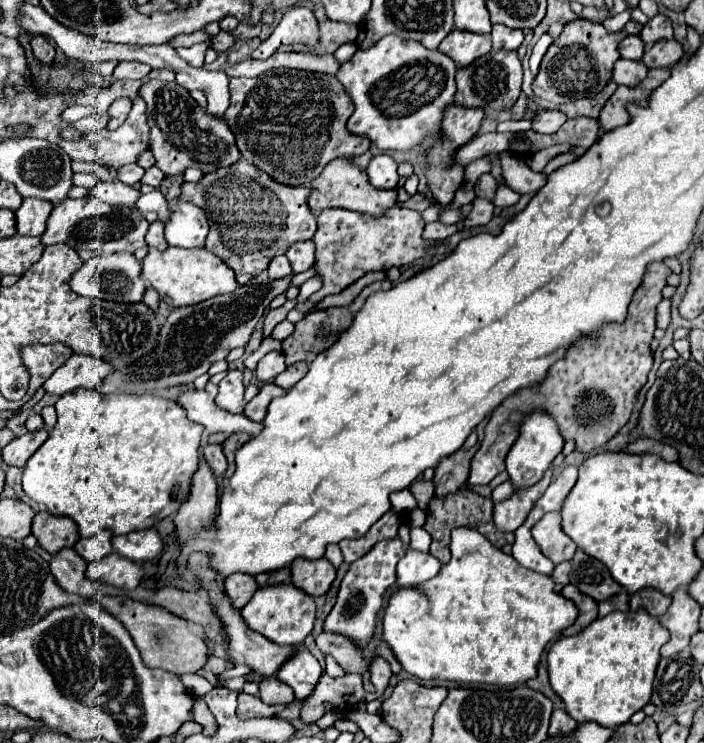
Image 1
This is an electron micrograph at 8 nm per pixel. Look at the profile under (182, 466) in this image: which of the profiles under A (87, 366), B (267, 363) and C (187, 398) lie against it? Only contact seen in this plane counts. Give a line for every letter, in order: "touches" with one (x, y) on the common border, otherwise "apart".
A: touches (77, 387)
B: apart
C: touches (188, 417)

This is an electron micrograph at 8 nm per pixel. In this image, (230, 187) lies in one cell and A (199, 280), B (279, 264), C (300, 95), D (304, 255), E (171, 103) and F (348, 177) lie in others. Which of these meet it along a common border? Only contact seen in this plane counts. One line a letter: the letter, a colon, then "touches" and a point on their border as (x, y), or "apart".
A: touches (233, 271)
B: touches (273, 258)
C: touches (270, 175)
D: touches (295, 242)
E: touches (223, 167)
F: touches (307, 202)

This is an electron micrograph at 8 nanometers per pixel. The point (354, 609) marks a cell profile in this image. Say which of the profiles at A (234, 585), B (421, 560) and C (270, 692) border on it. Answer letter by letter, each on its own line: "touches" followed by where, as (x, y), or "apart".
A: apart
B: touches (397, 564)
C: apart

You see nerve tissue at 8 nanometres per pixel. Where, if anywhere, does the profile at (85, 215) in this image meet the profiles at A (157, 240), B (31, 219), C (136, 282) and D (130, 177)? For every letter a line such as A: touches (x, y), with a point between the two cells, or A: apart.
A: touches (146, 233)
B: touches (46, 221)
C: touches (114, 253)
D: apart

